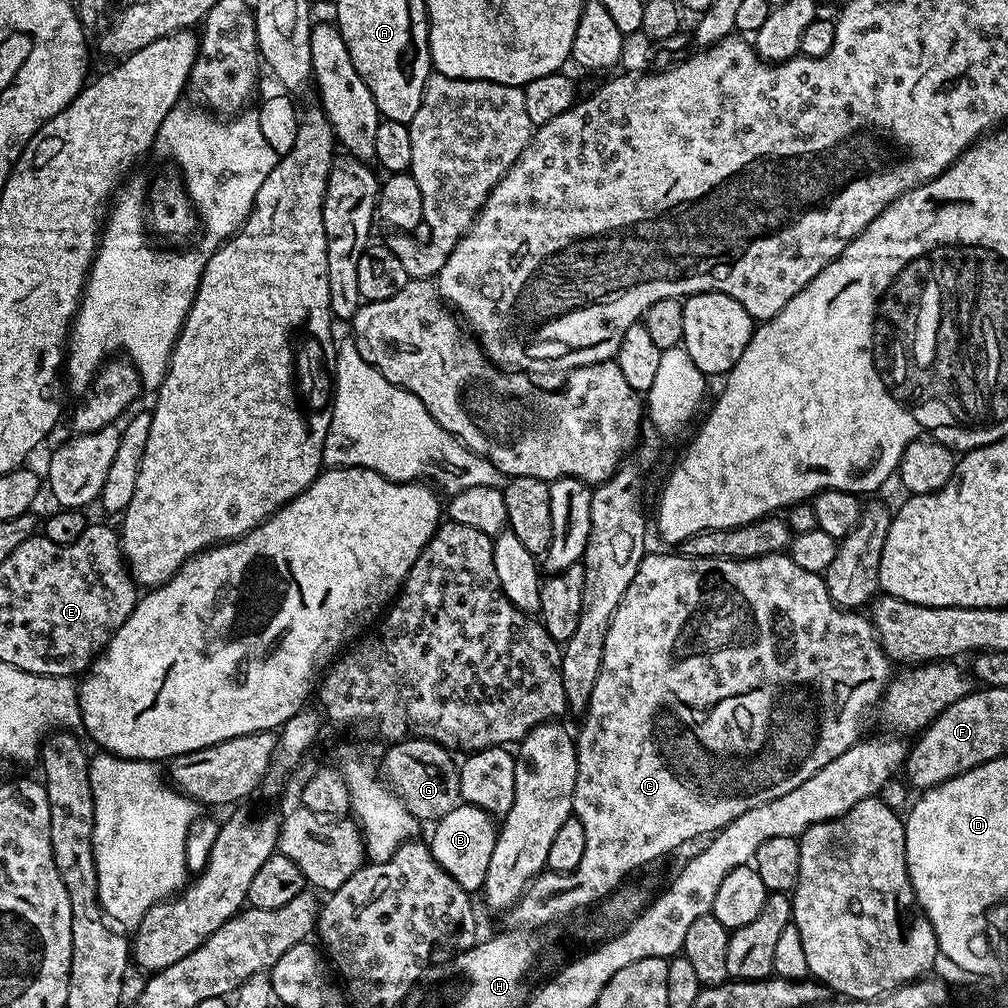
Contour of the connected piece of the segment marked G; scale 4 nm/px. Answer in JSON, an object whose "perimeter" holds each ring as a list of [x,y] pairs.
{"perimeter":[[[405,738],[387,745],[382,776],[417,822],[441,820],[461,803],[460,769],[453,753],[436,740]]]}

